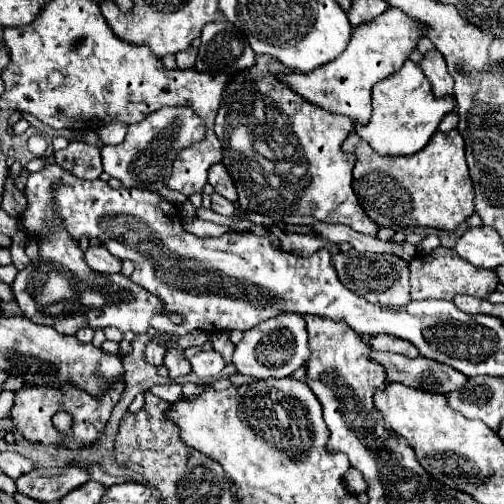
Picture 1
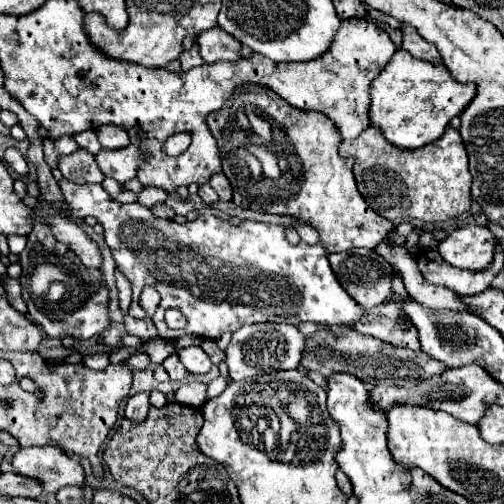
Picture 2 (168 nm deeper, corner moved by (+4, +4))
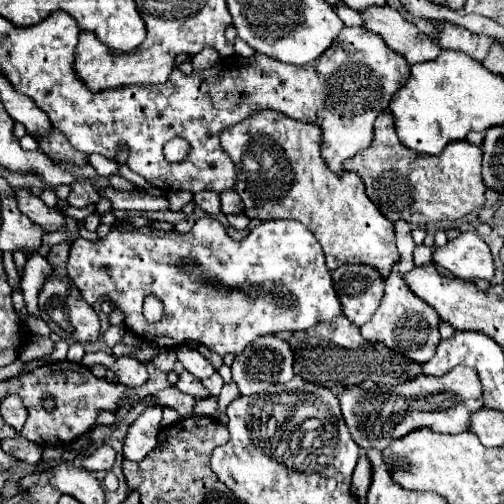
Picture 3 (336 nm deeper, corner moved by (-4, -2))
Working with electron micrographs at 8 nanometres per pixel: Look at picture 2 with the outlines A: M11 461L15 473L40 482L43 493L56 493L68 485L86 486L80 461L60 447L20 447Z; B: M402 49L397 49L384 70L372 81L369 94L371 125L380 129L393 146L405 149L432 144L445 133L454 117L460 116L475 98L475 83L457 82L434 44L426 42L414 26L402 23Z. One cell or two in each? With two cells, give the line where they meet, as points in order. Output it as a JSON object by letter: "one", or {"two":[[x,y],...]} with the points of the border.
{"A":"one","B":{"two":[[402,49],[405,49],[419,59],[432,63],[442,63]]}}

